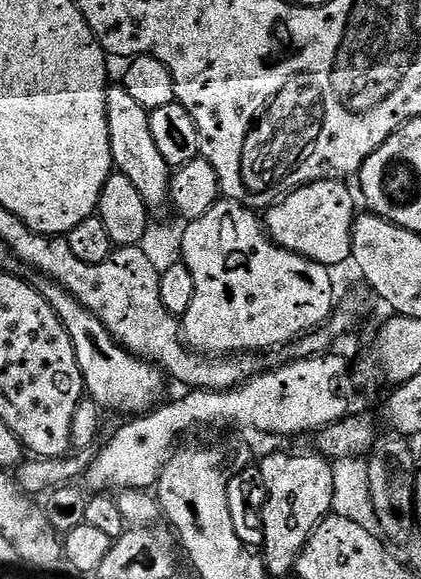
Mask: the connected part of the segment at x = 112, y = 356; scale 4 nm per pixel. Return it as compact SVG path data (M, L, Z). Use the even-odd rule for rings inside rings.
M39 277L33 286L39 290L41 297L49 301L53 313L63 322L63 328L73 341L77 353L77 365L83 374L83 385L86 394L104 412L120 411L123 417L138 417L154 408L163 395L165 375L160 368L147 360L131 355L121 347L116 339L105 329L93 313L86 311L66 289L51 279Z

